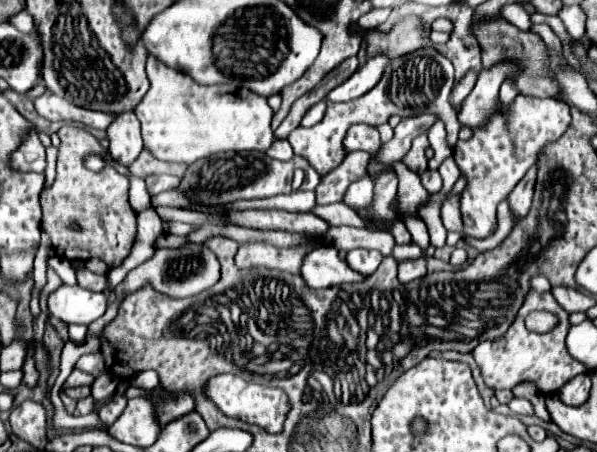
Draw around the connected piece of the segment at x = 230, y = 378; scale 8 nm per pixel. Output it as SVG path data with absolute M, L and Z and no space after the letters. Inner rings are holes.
M220 374L214 376L208 384L206 384L206 396L226 414L232 418L240 418L248 424L258 424L268 432L280 432L282 430L282 422L288 414L288 400L286 394L278 388L266 388L260 384L252 384L246 382L240 376L234 374Z

